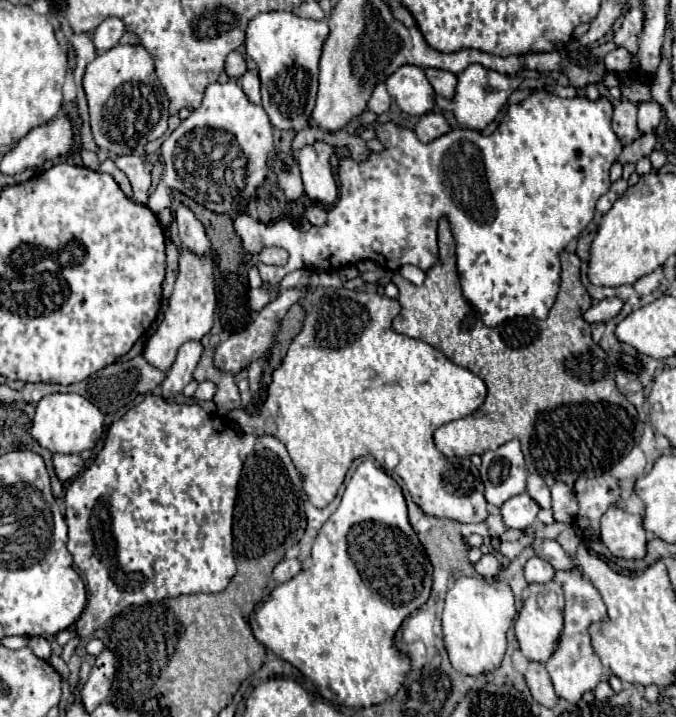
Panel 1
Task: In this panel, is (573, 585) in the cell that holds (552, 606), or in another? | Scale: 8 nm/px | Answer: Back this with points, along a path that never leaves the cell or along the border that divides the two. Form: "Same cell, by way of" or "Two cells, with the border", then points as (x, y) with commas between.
Two cells, with the border (545, 664), (552, 656), (563, 629), (563, 610), (565, 607), (563, 589), (559, 583), (553, 580)

